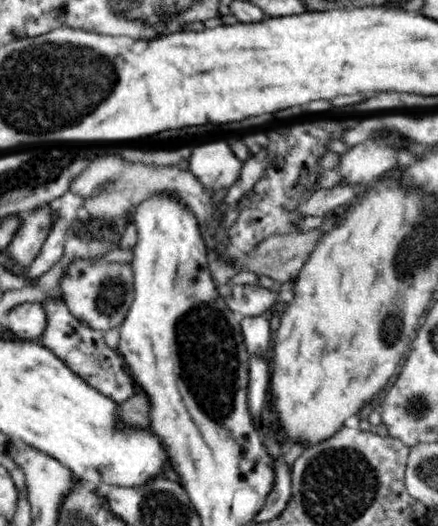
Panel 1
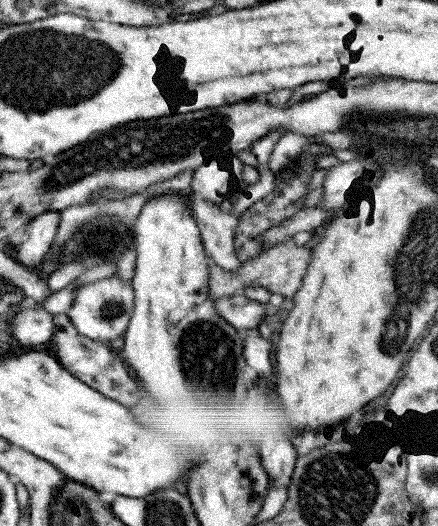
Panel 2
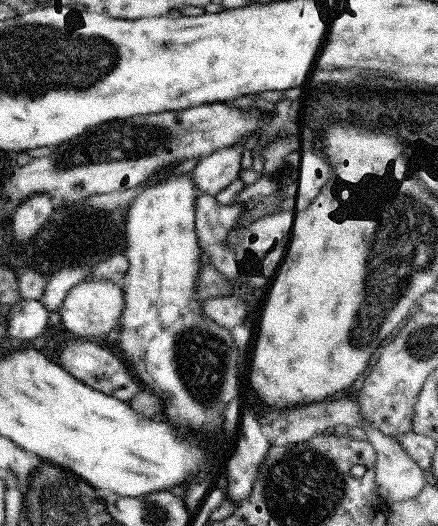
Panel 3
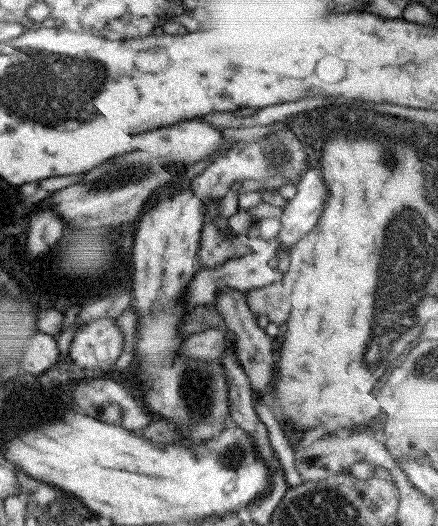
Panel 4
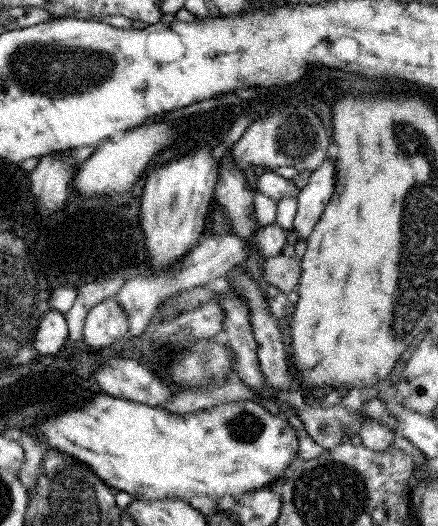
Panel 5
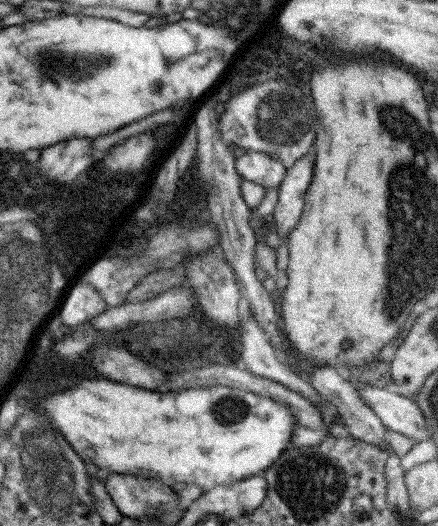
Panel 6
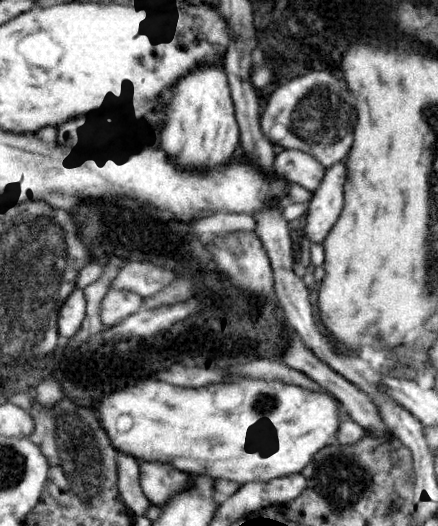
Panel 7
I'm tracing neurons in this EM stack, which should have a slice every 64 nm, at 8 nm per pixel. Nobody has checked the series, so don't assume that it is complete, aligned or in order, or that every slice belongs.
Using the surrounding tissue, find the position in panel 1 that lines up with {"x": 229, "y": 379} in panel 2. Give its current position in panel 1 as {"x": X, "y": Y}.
{"x": 228, "y": 372}

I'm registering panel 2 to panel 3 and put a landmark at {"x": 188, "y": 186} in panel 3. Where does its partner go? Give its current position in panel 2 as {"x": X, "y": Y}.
{"x": 192, "y": 189}

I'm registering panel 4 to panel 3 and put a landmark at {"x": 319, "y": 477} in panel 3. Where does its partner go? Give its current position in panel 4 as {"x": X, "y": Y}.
{"x": 337, "y": 514}

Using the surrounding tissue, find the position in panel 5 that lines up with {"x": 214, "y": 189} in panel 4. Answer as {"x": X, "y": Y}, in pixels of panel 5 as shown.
{"x": 231, "y": 172}

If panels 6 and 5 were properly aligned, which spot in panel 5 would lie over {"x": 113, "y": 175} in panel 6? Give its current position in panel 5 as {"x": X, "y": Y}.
{"x": 106, "y": 178}

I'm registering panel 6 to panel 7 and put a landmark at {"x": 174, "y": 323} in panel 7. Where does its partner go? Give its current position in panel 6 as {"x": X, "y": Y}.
{"x": 135, "y": 326}

